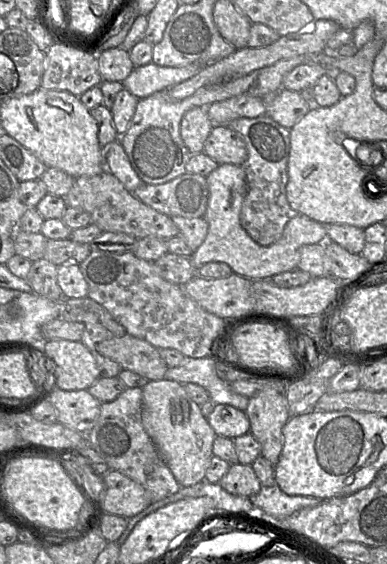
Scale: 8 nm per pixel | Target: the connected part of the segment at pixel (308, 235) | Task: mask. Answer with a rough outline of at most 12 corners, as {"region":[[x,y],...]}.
{"region":[[242,166],[206,180],[208,232],[195,269],[223,262],[250,280],[298,267],[302,246],[328,240],[306,215],[262,246],[240,223]]}

